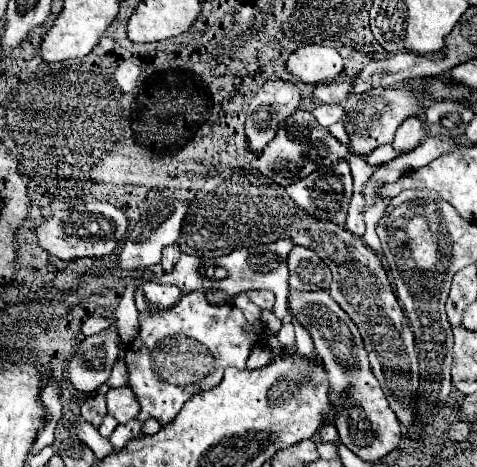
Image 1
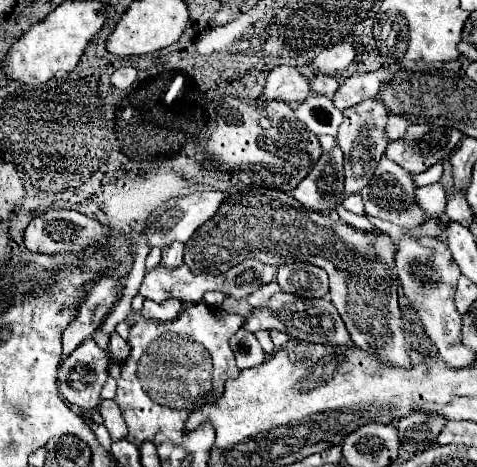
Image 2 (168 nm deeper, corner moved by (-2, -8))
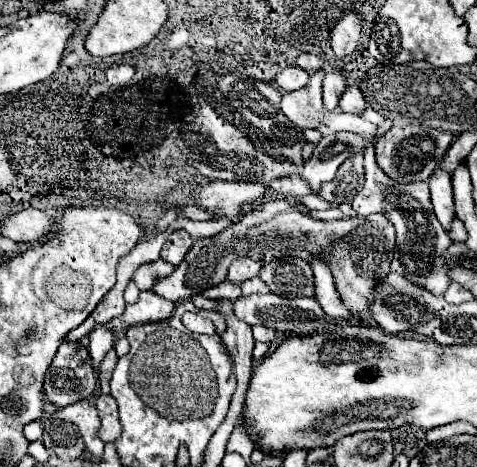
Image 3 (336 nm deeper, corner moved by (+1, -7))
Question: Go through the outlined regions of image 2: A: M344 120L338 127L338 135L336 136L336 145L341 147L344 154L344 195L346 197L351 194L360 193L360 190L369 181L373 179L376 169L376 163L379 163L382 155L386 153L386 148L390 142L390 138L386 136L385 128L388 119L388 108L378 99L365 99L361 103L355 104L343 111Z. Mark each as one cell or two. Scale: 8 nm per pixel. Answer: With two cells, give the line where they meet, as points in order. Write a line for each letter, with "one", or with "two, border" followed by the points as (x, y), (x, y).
A: one

